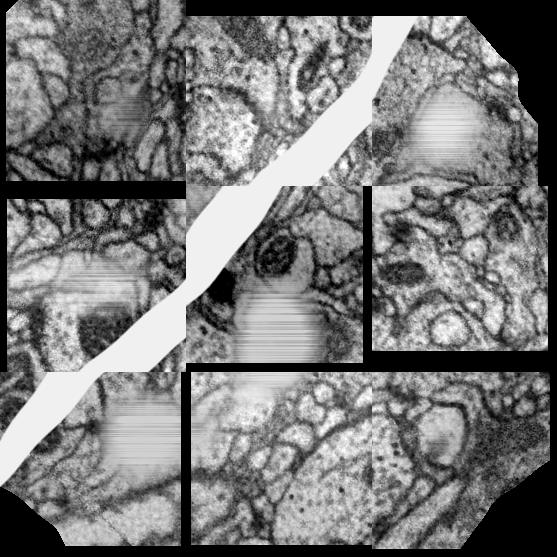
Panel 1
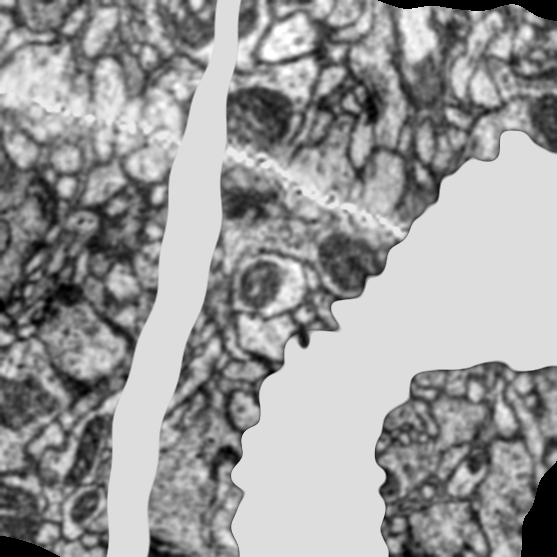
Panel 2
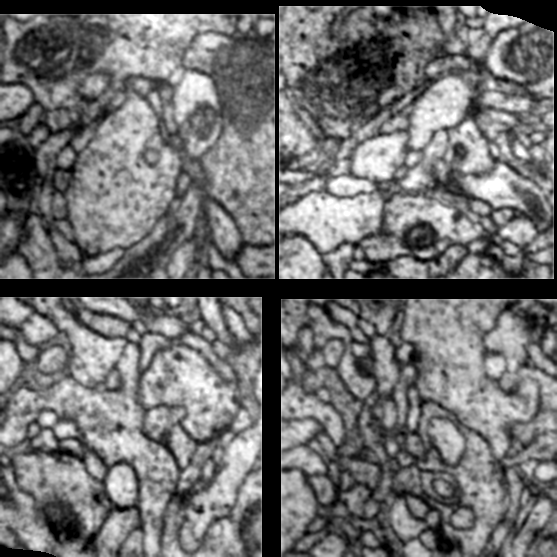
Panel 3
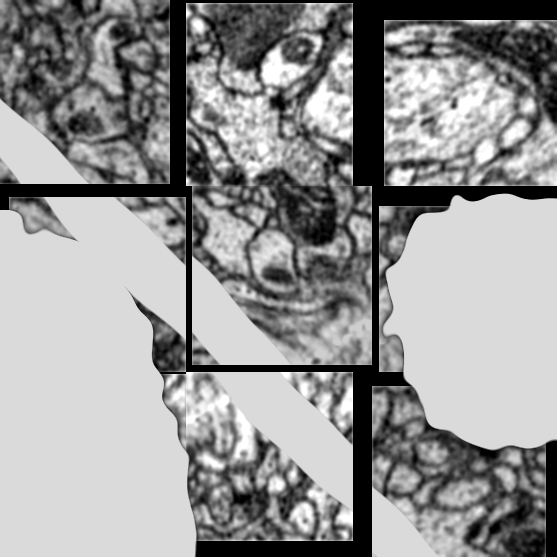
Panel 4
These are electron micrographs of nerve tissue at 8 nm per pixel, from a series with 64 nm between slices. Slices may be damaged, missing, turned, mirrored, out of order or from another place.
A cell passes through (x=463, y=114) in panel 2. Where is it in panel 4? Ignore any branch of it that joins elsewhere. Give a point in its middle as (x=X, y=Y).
(x=487, y=151)

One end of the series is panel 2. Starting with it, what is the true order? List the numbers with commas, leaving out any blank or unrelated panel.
2, 1, 4, 3

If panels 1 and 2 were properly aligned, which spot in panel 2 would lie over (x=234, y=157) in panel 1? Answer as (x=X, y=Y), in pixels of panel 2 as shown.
(x=123, y=324)

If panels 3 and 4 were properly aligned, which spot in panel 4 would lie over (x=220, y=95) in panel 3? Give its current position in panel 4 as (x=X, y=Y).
(x=271, y=46)

